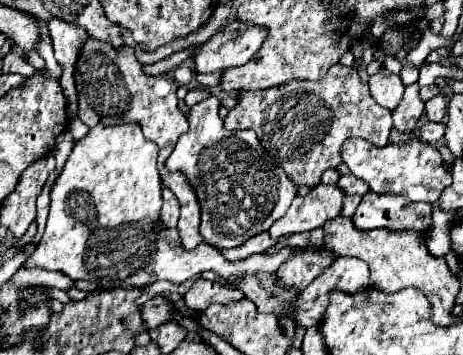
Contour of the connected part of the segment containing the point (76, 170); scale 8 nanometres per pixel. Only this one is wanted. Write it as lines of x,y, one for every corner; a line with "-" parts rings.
136,122
118,124
118,126
94,126
88,134
74,146
72,154
66,160
62,174
56,180
54,190
50,192
50,216
42,236
40,246
26,258
22,268
44,268
44,270
60,270
72,280
94,278
102,288
132,288
132,286
148,286
156,280
168,280
174,284
182,284
188,278
204,271
215,271
222,278
244,278
256,276
260,272
276,272
290,256
310,250
316,252
318,246
304,248
282,248
274,254
260,252
252,254
246,260
230,262
213,246
202,242
194,250
184,250
180,242
180,234
176,228
164,228
160,222
162,208
162,180
158,172
158,146
154,142
144,140
142,130

